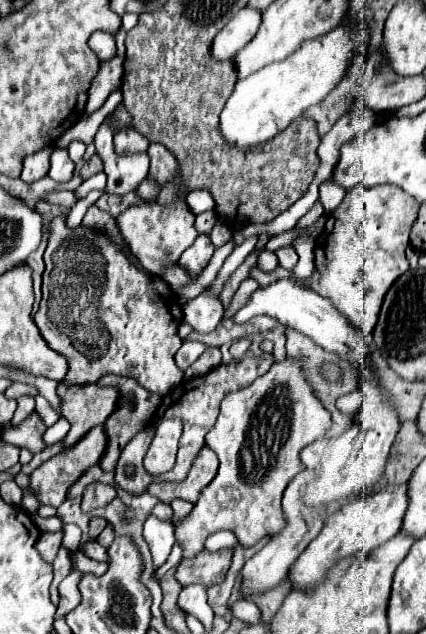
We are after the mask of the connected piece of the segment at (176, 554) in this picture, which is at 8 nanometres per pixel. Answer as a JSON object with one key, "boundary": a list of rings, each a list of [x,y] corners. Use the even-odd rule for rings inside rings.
{"boundary":[[[177,542],[175,546],[173,546],[173,550],[171,550],[171,556],[169,556],[169,560],[161,566],[161,568],[157,571],[158,580],[160,580],[164,574],[173,566],[177,566],[179,562],[181,562],[181,558],[183,558],[183,548],[181,548],[181,544]]]}

